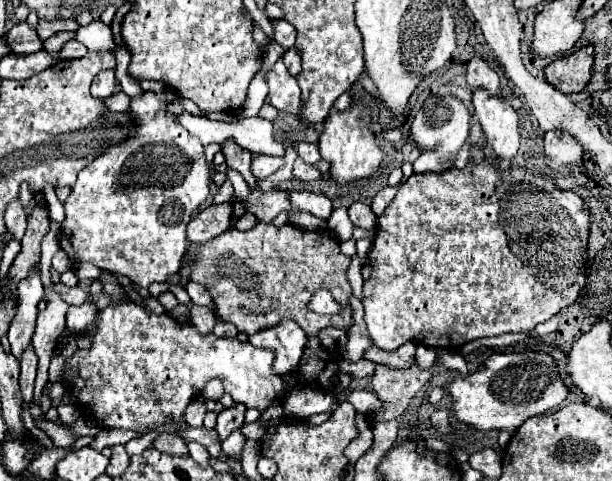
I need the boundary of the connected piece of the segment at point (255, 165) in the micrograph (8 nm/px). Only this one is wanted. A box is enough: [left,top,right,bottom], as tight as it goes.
[252,156,284,180]

